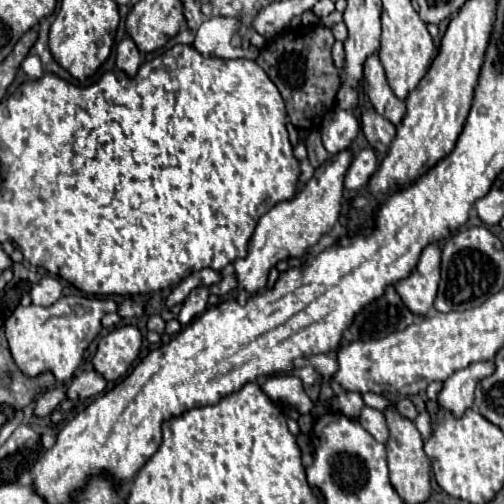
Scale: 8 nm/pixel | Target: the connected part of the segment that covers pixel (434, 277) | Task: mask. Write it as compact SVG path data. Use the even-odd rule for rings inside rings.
M430 244L420 254L418 266L414 272L396 284L396 292L408 310L418 318L426 316L432 310L440 282L440 248Z

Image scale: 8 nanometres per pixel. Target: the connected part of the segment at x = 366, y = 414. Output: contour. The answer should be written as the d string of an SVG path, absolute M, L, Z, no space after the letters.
M364 406L360 416L358 416L358 422L364 430L368 430L378 442L386 442L388 438L388 426L386 426L386 418L380 410L376 408L370 408L370 406Z

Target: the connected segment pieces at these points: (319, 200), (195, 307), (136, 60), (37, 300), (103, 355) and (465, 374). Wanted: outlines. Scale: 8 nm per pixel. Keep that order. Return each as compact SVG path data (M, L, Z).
M346 148L334 156L330 156L324 164L320 164L314 176L306 182L306 186L292 198L278 202L272 210L268 210L260 220L258 226L248 242L246 258L238 258L234 262L236 276L240 286L254 294L258 288L266 286L268 270L276 266L280 260L290 256L302 258L310 246L314 246L322 234L330 232L340 216L340 200L344 190L344 174L352 162L352 150Z
M198 286L190 292L190 296L184 300L182 310L178 314L178 322L182 326L186 326L188 322L192 322L198 314L202 314L206 310L206 302L208 302L208 288L206 286Z
M124 38L116 48L116 66L126 72L128 76L134 76L142 64L140 50L136 48L132 38Z
M46 276L30 290L32 304L36 306L50 306L62 297L63 286L55 277Z
M122 326L100 338L92 358L94 370L108 382L122 378L138 358L142 334L136 326Z
M476 362L464 370L454 372L448 380L444 380L442 390L438 392L438 406L442 410L452 412L460 418L474 402L474 388L476 384L494 372L492 362Z

